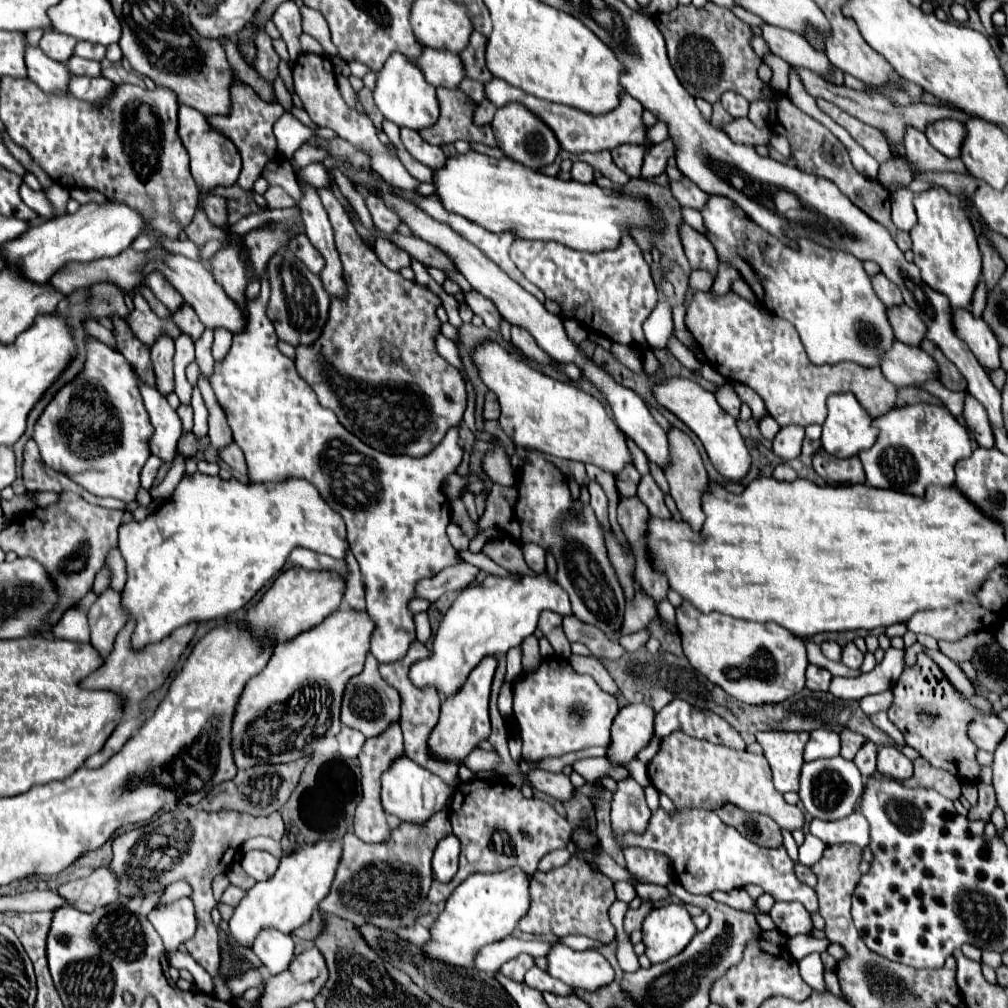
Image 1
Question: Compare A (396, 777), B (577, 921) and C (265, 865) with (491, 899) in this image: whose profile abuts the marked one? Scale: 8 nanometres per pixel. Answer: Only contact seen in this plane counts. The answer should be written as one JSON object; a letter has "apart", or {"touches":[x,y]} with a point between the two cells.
{"A":"apart","B":{"touches":[529,901]},"C":"apart"}

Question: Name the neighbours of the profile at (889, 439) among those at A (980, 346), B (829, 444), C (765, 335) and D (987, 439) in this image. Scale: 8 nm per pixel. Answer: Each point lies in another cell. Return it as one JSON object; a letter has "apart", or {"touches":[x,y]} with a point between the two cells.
{"A":"apart","B":{"touches":[875,439]},"C":{"touches":[886,412]},"D":{"touches":[968,431]}}

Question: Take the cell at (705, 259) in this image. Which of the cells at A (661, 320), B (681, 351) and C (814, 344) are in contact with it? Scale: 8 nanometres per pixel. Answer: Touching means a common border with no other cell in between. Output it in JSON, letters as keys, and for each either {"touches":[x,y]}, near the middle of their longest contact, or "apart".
{"A":"apart","B":"apart","C":{"touches":[714,247]}}

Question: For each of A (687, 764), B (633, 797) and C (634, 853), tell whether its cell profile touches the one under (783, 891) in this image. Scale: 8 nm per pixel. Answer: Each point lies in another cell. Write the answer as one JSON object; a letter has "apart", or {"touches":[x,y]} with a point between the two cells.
{"A":{"touches":[694,808]},"B":{"touches":[637,833]},"C":{"touches":[656,851]}}

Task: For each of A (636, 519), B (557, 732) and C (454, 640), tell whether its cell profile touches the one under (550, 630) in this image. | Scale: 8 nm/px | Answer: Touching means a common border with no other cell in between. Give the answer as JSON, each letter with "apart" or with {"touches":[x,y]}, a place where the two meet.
{"A":"apart","B":{"touches":[560,656]},"C":{"touches":[549,610]}}

